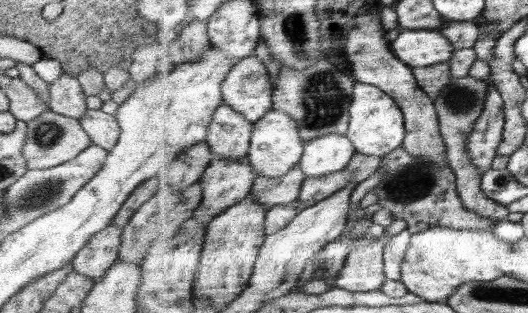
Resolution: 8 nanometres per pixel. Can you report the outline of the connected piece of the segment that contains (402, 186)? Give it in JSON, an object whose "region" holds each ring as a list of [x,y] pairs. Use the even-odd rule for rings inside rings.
{"region":[[[403,145],[385,155],[383,160],[380,170],[384,172],[384,179],[371,190],[378,196],[376,208],[387,208],[395,219],[405,220],[414,235],[440,226],[484,231],[501,222],[481,216],[465,206],[458,188],[458,174],[453,167],[438,167],[436,162],[421,160],[406,151]]]}

